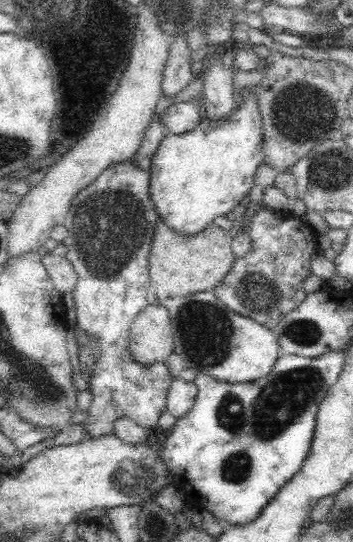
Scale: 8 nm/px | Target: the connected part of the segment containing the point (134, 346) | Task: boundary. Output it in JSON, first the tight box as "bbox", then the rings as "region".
{"bbox":[129,303,174,364],"region":[[[160,303],[148,305],[131,323],[129,351],[141,364],[164,362],[174,353],[169,311]]]}

